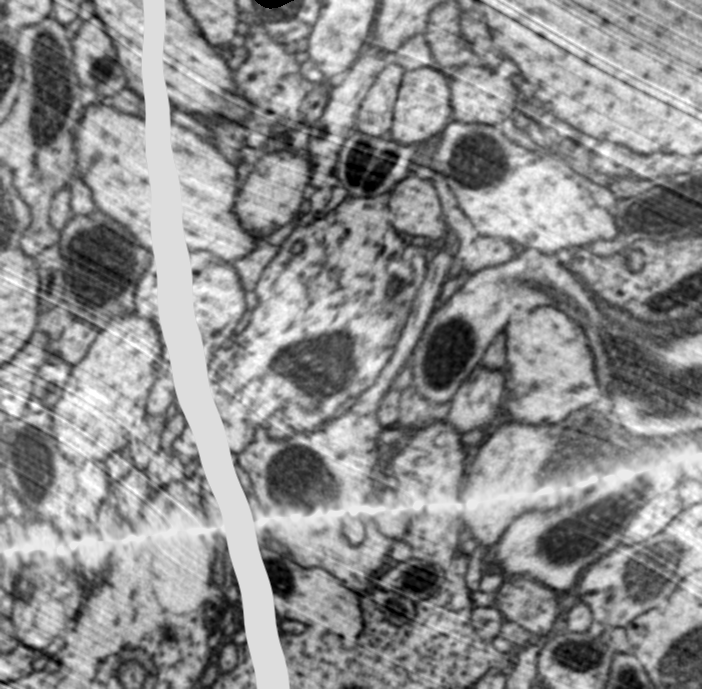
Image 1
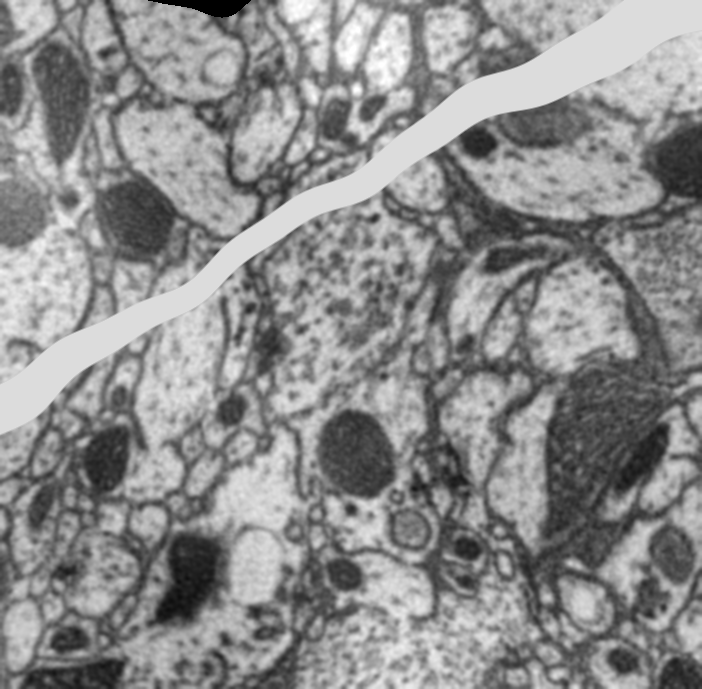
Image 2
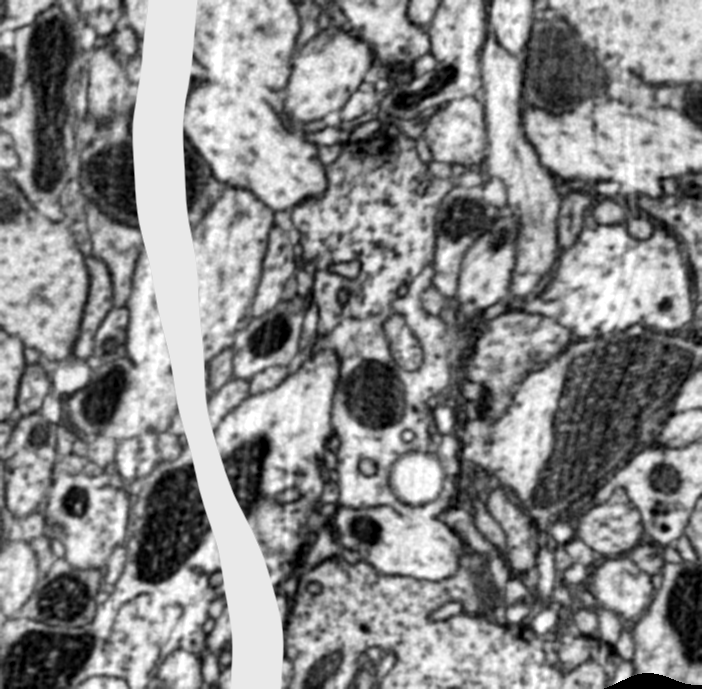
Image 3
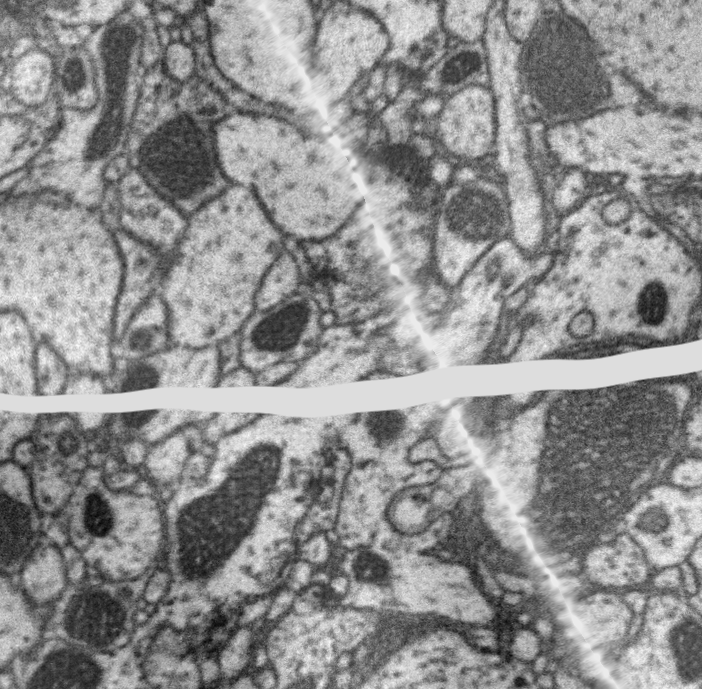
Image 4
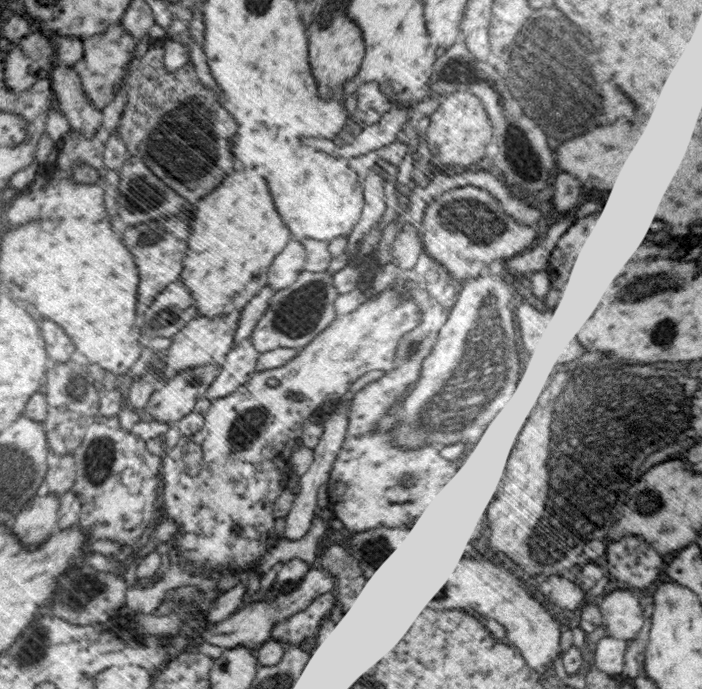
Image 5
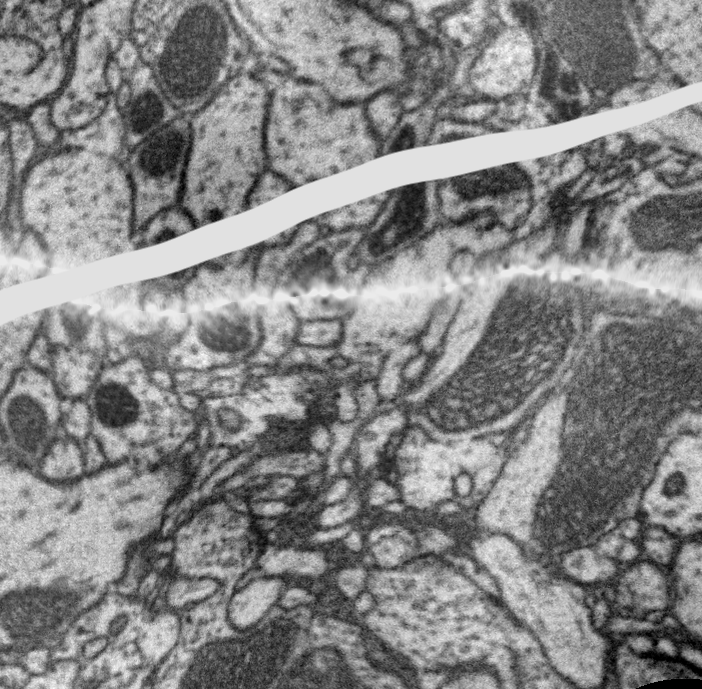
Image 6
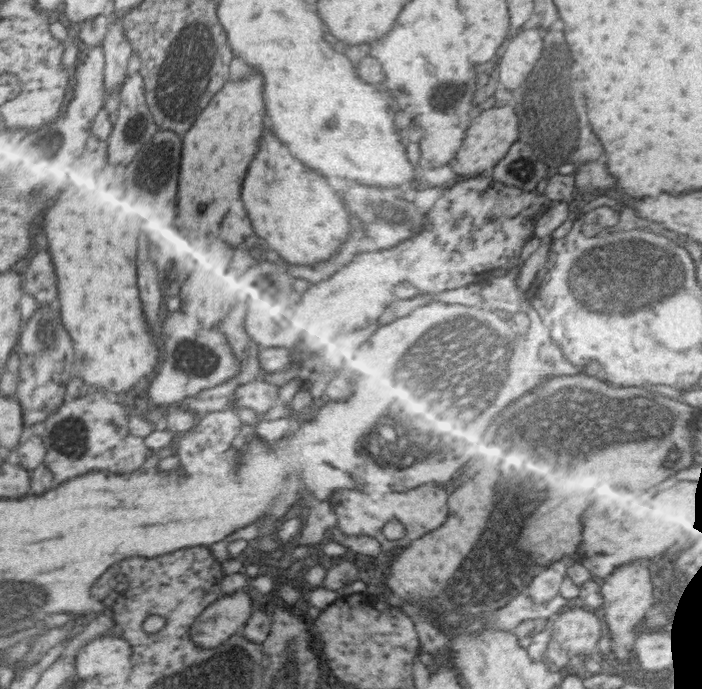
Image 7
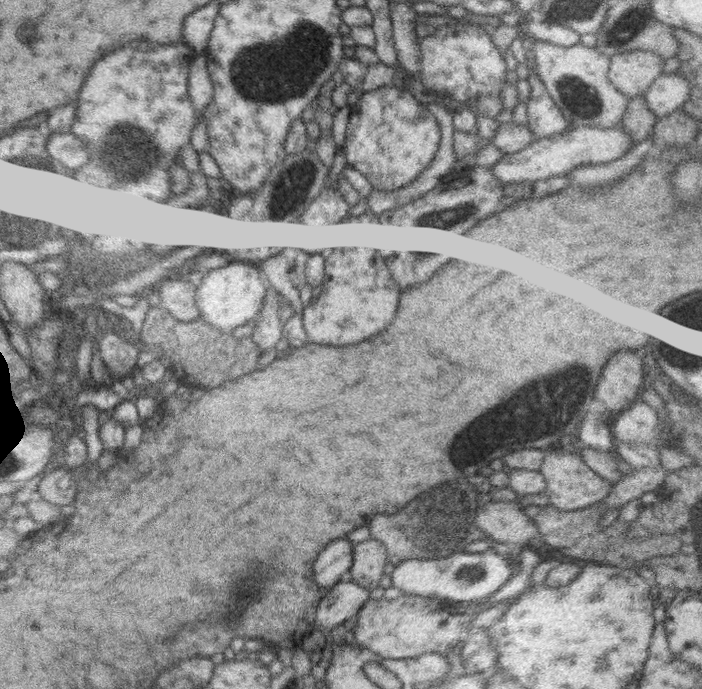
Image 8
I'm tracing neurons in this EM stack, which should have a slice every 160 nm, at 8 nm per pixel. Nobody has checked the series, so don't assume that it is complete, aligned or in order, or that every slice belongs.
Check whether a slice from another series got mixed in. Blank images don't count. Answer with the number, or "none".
8

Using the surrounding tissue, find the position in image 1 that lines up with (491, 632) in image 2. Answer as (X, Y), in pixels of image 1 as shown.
(430, 659)

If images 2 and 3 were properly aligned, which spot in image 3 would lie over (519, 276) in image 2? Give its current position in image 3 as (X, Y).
(546, 236)

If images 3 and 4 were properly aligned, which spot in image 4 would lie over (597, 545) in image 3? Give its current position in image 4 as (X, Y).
(582, 575)

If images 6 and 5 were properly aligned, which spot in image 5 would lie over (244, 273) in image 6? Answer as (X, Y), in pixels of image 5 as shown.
(256, 297)

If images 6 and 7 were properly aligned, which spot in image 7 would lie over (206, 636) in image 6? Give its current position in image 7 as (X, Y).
(151, 671)

